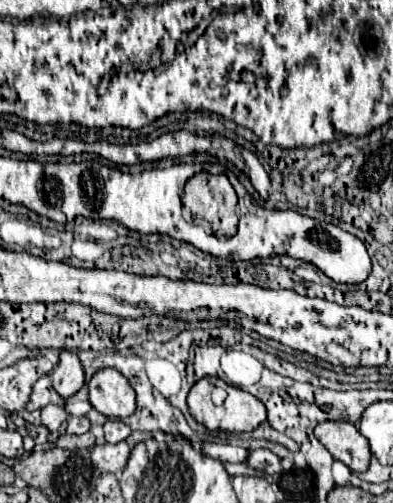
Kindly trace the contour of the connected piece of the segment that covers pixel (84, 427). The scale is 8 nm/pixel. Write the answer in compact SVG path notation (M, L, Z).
M69 416L69 420L67 420L67 434L85 434L85 432L89 432L87 416L81 416L81 418Z

